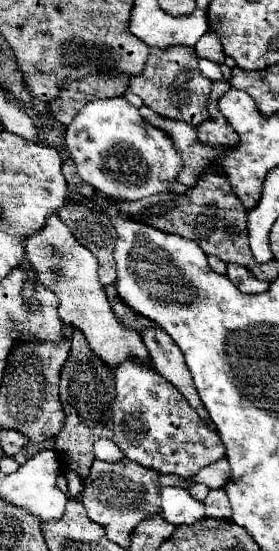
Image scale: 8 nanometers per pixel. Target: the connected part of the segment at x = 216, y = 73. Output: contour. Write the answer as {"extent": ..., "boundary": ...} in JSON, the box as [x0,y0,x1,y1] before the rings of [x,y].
{"extent":[197,57,223,81],"boundary":[[[199,57],[197,61],[199,61],[199,69],[201,69],[201,73],[203,73],[205,77],[209,77],[211,81],[221,81],[221,79],[223,79],[223,73],[221,73],[219,63],[213,63],[213,61],[203,59],[203,57]]]}

